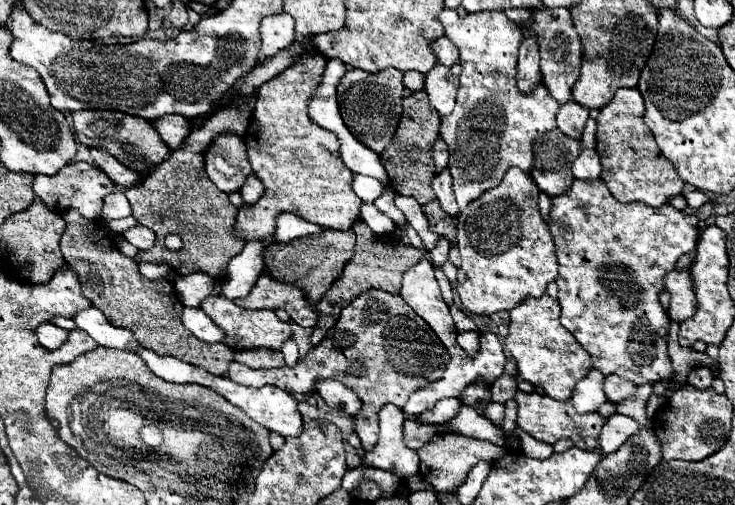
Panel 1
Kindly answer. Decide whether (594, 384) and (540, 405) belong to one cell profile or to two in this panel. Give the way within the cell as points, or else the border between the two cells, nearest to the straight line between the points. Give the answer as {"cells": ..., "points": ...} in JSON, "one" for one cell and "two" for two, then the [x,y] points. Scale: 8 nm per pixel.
{"cells":"two","points":[[571,399],[571,402],[573,402],[574,409],[577,410],[579,414],[588,414],[596,412]]}

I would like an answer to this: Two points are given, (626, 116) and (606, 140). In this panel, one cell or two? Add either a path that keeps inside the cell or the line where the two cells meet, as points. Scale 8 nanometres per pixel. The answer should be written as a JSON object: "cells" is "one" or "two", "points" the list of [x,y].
{"cells":"one","points":[[616,139]]}

